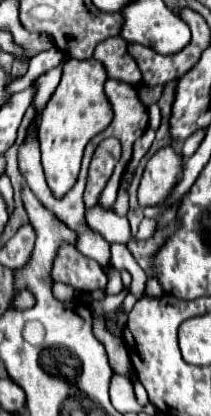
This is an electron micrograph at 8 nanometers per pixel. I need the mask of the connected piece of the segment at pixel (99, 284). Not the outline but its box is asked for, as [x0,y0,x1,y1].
[52,247,106,291]

